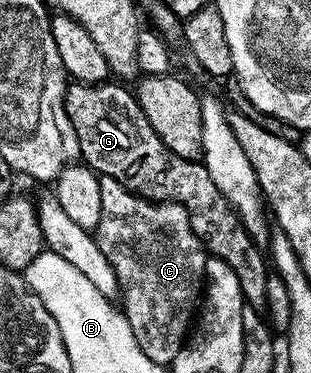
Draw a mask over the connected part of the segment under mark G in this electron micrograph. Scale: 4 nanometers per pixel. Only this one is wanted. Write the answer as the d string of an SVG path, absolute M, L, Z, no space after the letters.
M73 83L66 88L65 106L79 139L80 160L101 177L115 179L136 197L175 201L183 206L206 254L223 259L223 263L235 271L246 305L264 310L271 269L262 246L256 245L236 211L223 199L219 187L211 183L211 175L207 175L204 164L183 159L167 148L163 139L155 135L151 123L147 123L147 115L143 115L136 96L124 88L128 89L121 83Z

